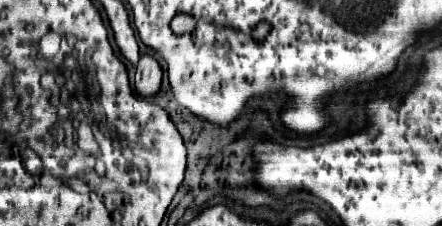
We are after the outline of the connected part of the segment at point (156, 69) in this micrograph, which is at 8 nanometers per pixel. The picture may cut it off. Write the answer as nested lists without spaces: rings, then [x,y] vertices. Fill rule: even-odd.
[[[142,56],[138,66],[136,66],[136,78],[134,78],[134,88],[140,96],[152,96],[160,90],[162,82],[162,68],[152,56]]]

